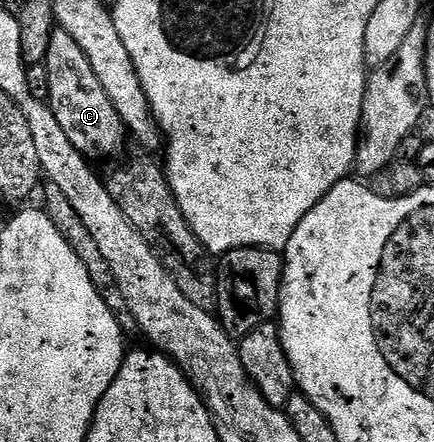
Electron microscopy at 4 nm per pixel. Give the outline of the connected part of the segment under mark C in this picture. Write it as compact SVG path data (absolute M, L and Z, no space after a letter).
M57 27L53 31L52 34L48 34L47 49L43 54L43 64L49 71L49 95L46 102L51 106L57 123L61 123L61 131L69 135L69 143L73 143L73 147L77 147L77 151L81 151L83 157L92 163L107 161L110 157L117 156L126 147L127 141L129 145L128 131L123 126L121 115L117 115L109 95L105 95L105 91L101 88L101 82L97 79L81 47L78 47L63 29Z

